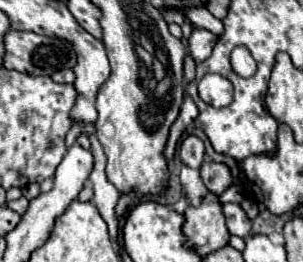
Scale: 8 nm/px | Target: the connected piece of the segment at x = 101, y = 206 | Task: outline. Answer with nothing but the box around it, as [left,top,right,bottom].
[89,137,119,243]

